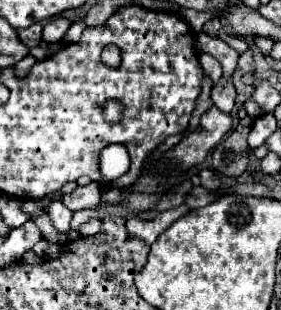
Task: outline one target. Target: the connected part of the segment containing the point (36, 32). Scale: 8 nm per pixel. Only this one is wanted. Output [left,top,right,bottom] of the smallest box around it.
[18,23,42,47]

